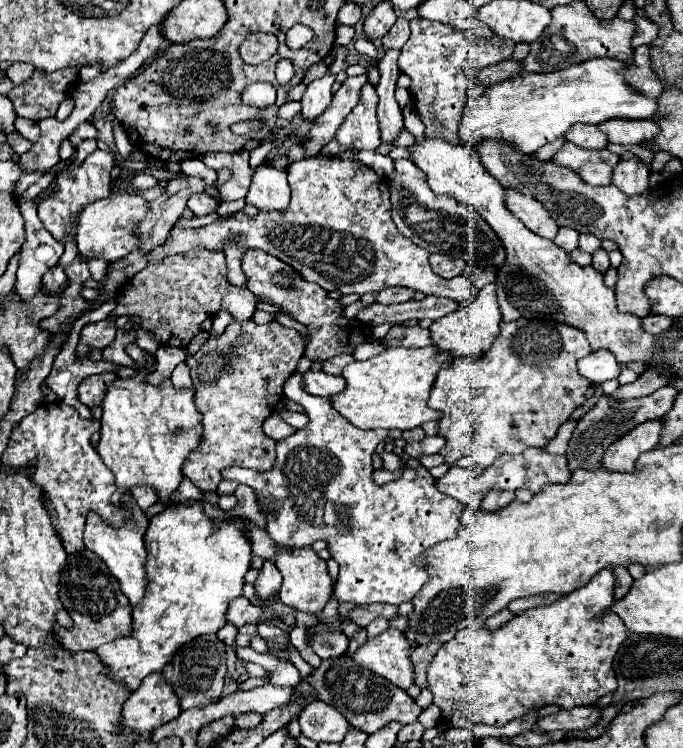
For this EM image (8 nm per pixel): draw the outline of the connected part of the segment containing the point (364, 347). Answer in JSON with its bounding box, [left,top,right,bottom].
[355,340,385,361]

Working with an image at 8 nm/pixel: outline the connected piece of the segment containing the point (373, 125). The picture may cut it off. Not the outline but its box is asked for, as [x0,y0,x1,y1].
[335,84,381,150]

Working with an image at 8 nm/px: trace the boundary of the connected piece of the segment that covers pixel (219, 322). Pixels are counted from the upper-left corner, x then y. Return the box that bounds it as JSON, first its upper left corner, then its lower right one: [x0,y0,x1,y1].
[211,310,233,336]

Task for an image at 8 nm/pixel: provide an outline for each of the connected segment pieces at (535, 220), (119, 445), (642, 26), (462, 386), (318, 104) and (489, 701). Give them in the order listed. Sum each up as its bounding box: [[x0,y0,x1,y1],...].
[[505,190,557,240],[97,346,201,504],[633,16,659,46],[429,318,591,468],[301,72,335,122],[427,568,627,728]]

